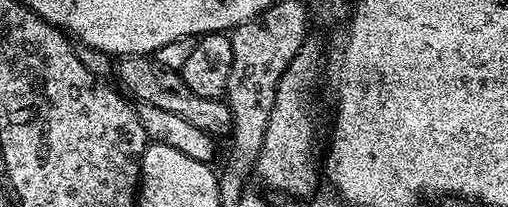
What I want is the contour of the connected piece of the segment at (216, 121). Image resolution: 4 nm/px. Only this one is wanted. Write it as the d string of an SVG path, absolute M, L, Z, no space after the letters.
M146 55L123 56L115 64L114 75L115 78L120 78L121 84L119 83L119 86L137 104L153 106L157 109L164 109L169 113L174 113L175 116L182 117L185 121L190 121L195 128L202 129L213 137L220 137L224 130L225 134L231 128L232 112L223 98L198 97L187 87L186 81L182 81L178 71L168 71L162 65L158 65L155 58Z

